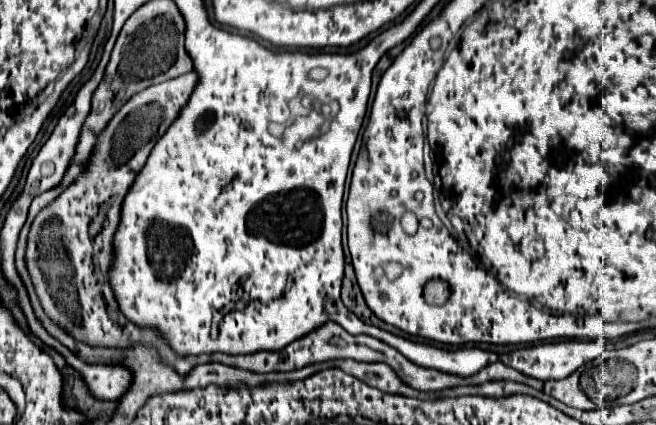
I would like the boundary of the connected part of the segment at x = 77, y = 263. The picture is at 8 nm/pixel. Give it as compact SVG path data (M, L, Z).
M195 73L151 85L135 93L97 135L95 151L79 179L43 207L27 235L25 265L45 315L75 341L89 347L155 347L157 333L133 327L123 317L109 285L111 241L119 225L121 201L145 165L149 151L167 131L197 83Z

